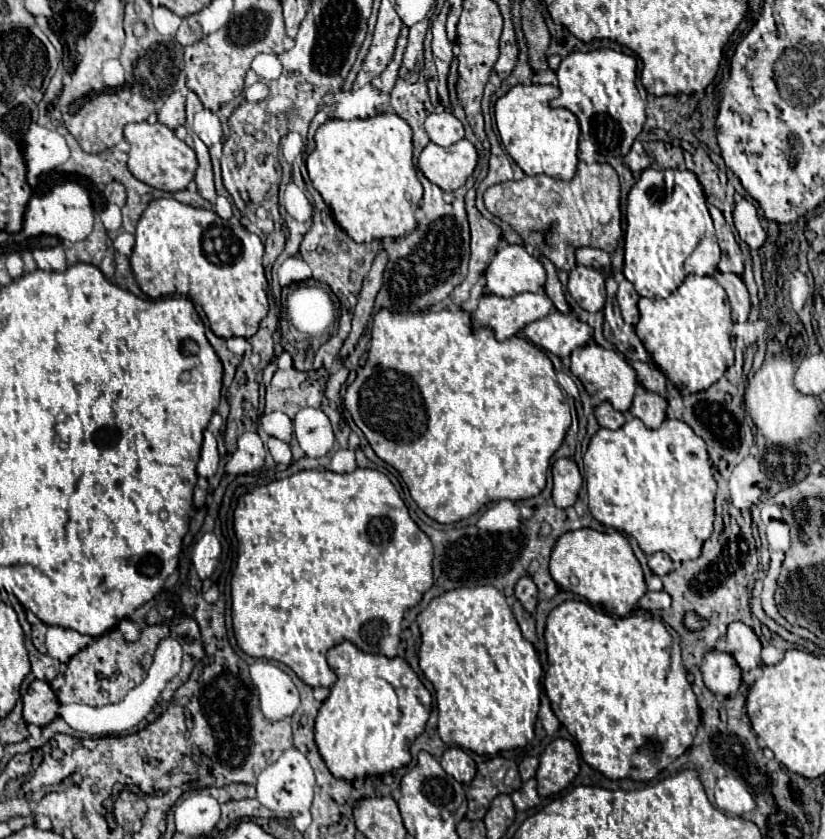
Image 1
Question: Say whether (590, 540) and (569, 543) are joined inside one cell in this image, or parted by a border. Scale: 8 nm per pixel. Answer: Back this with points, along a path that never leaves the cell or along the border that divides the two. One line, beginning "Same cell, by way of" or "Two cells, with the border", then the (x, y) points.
Same cell, by way of (584, 544)

